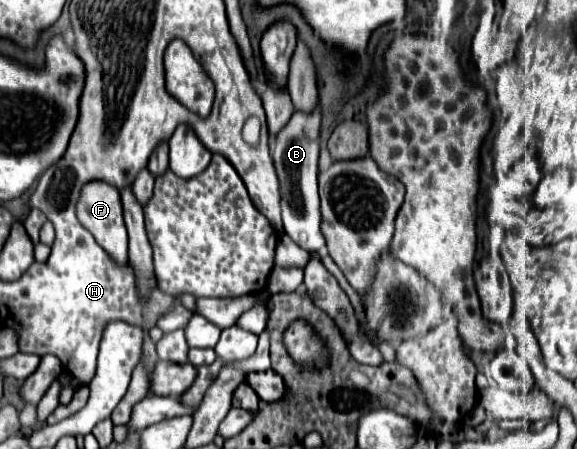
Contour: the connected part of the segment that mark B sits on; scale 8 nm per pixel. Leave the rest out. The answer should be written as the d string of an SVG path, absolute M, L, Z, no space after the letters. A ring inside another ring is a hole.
M319 107L311 115L303 115L299 111L293 113L291 121L279 133L279 139L271 145L271 157L275 161L277 177L281 183L281 209L283 209L283 225L285 233L307 251L321 251L325 247L325 237L321 231L321 207L317 193L317 159L319 159L319 123L321 111Z

